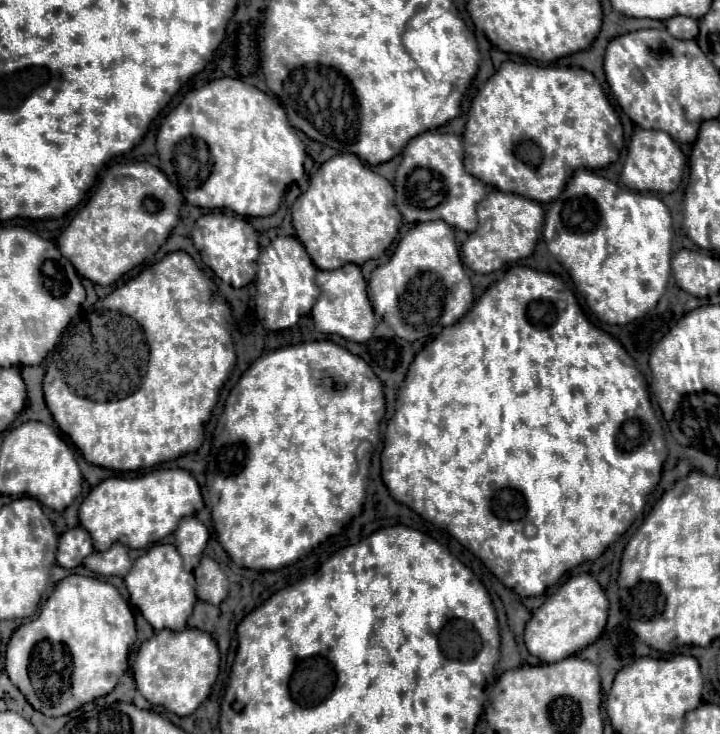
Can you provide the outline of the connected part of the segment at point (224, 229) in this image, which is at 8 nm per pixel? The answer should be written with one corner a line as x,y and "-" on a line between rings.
210,212
196,220
192,230
192,242
196,250
202,256
202,262
214,270
214,274
224,280
226,284
232,284
234,288
242,288
250,284
256,276
256,262
260,254
258,246
258,232
238,216
230,216
224,212

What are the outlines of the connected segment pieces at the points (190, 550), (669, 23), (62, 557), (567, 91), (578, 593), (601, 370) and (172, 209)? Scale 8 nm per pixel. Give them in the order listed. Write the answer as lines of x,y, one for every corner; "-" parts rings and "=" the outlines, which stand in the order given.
190,516
190,518
184,518
178,524
176,548
178,548
180,556
182,556
184,568
188,572
192,572
200,564
206,542
208,542
208,530
198,518
=
670,18
666,20
666,28
674,38
690,40
698,34
698,22
694,18
=
76,526
60,536
56,562
62,568
76,568
92,552
94,552
94,546
92,546
90,534
86,534
86,530
82,530
82,526
=
504,62
474,96
462,138
464,166
470,174
502,192
512,192
540,204
556,200
574,170
598,170
616,162
624,142
622,124
602,92
602,86
590,72
582,68
534,66
518,62
=
578,574
568,578
556,594
552,594
536,612
532,612
526,624
524,642
532,656
542,662
560,662
570,654
576,654
598,640
606,626
610,602
602,586
590,574
=
514,266
500,282
492,284
482,294
482,298
460,322
444,328
416,354
408,368
406,380
398,390
396,414
386,428
382,480
394,500
406,504
434,526
450,532
464,548
476,554
506,588
514,590
518,596
540,596
546,588
554,586
564,572
582,562
596,560
618,536
630,528
636,514
642,512
648,494
660,480
664,456
666,450
662,426
652,412
644,376
636,370
634,360
624,346
604,330
596,328
584,316
572,290
568,290
560,276
526,266
=
148,162
116,164
108,170
118,170
118,174
106,174
100,180
96,194
58,238
60,252
70,258
78,274
100,286
116,282
122,274
148,260
170,236
184,202
164,172

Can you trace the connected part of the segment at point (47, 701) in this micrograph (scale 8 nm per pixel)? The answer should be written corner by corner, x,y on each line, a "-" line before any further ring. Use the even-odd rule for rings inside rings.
72,574
56,584
38,618
12,634
6,672
36,710
46,716
64,716
116,688
128,670
128,652
134,642
134,616
120,592
98,578

